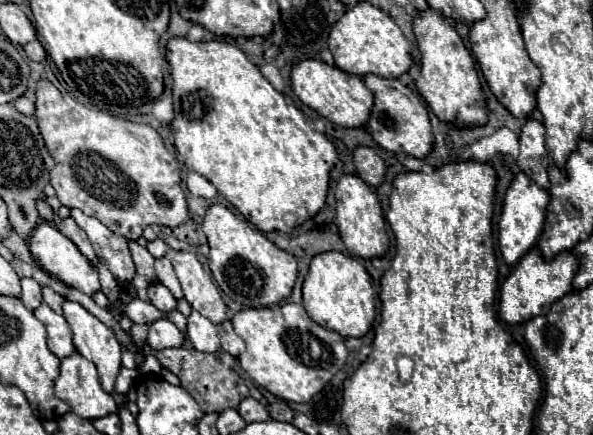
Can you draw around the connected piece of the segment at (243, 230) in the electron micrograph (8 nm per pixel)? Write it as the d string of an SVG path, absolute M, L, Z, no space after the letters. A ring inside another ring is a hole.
M214 204L204 216L204 234L210 246L210 270L218 286L232 300L246 308L260 308L280 304L290 296L298 274L296 258L272 244L258 228L250 226L246 220L238 220L228 208Z

